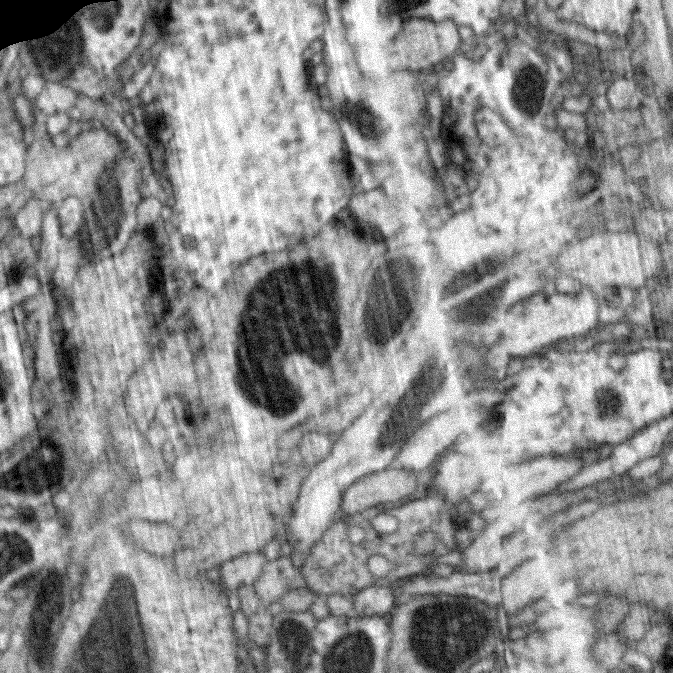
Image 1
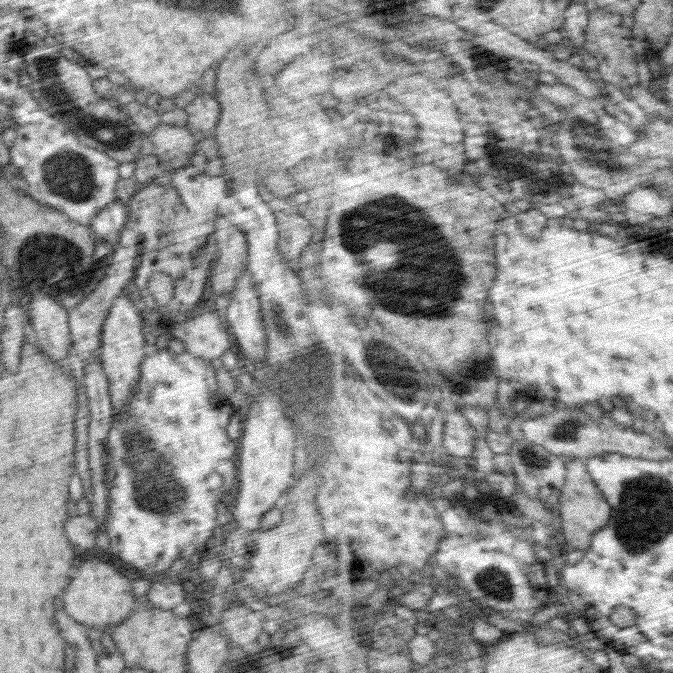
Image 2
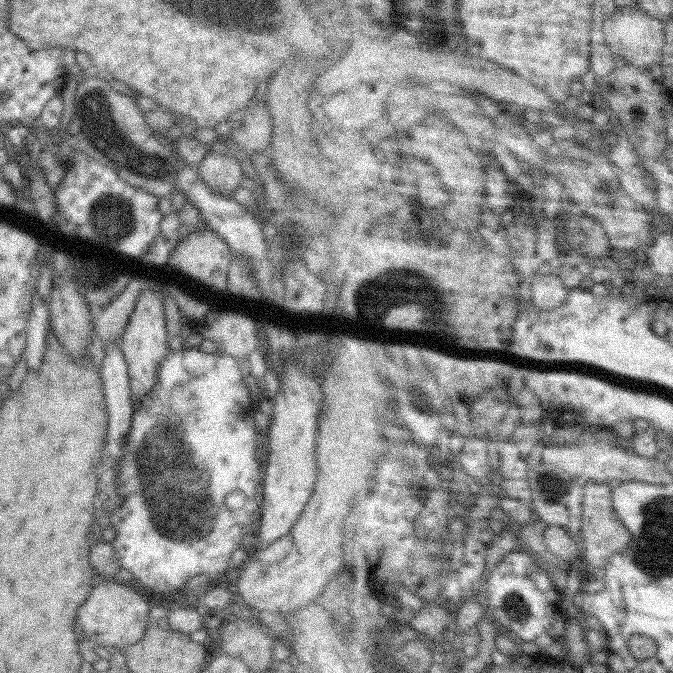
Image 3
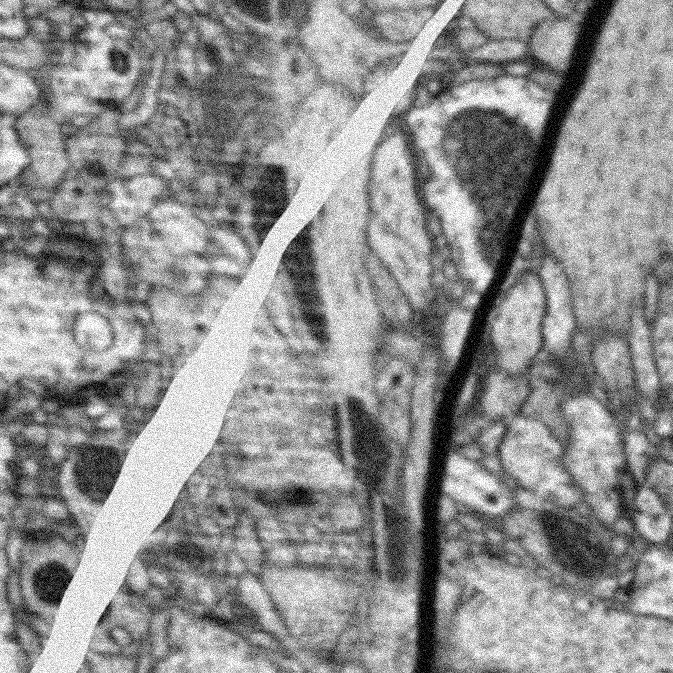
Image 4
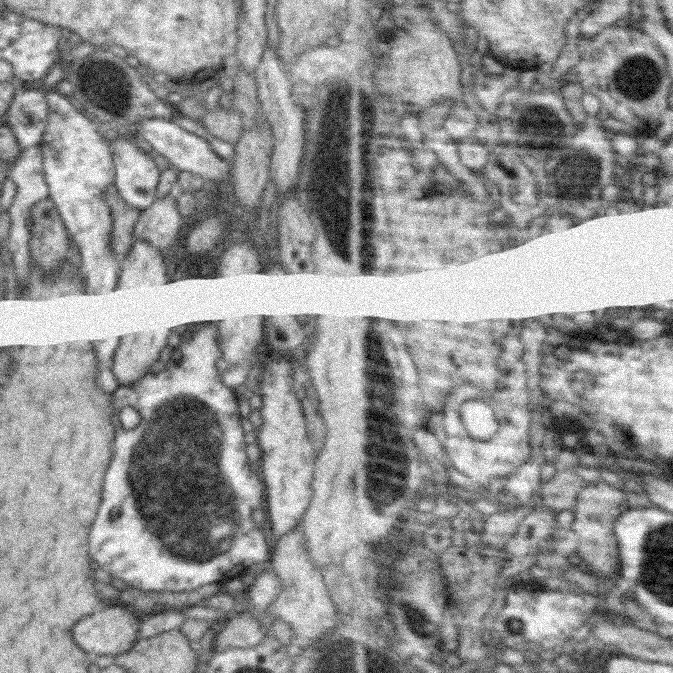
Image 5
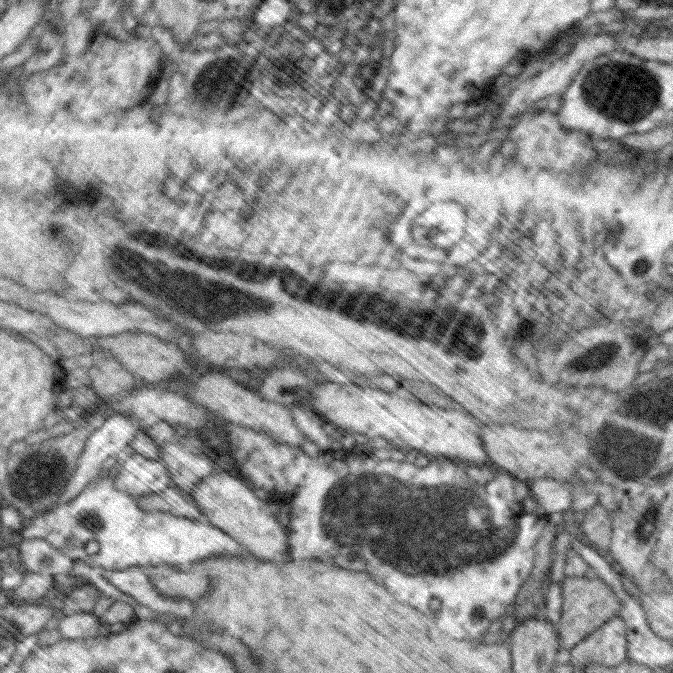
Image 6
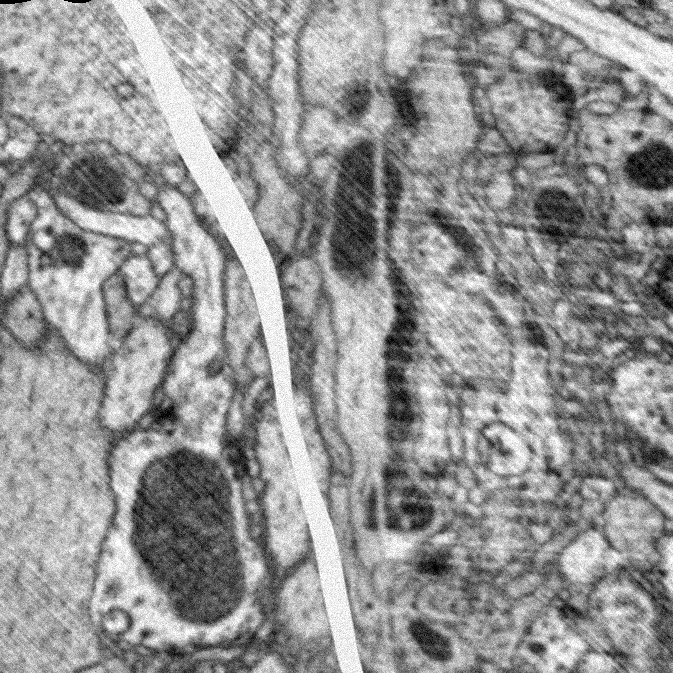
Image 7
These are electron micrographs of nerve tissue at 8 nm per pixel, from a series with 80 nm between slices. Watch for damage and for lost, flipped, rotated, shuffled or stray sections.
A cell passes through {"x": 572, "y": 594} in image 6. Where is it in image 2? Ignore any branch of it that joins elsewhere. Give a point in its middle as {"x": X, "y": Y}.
{"x": 153, "y": 639}

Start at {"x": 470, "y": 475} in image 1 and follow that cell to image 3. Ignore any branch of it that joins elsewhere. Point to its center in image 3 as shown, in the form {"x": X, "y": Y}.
{"x": 235, "y": 328}

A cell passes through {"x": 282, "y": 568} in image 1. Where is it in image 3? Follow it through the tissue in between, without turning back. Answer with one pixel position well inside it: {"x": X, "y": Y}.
{"x": 224, "y": 175}

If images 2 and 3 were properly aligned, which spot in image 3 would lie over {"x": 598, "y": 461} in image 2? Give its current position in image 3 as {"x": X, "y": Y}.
{"x": 619, "y": 487}

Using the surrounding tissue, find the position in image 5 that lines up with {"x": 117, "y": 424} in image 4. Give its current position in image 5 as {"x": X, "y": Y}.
{"x": 555, "y": 222}

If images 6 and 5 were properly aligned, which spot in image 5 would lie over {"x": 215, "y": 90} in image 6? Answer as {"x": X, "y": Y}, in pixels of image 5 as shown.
{"x": 531, "y": 125}

